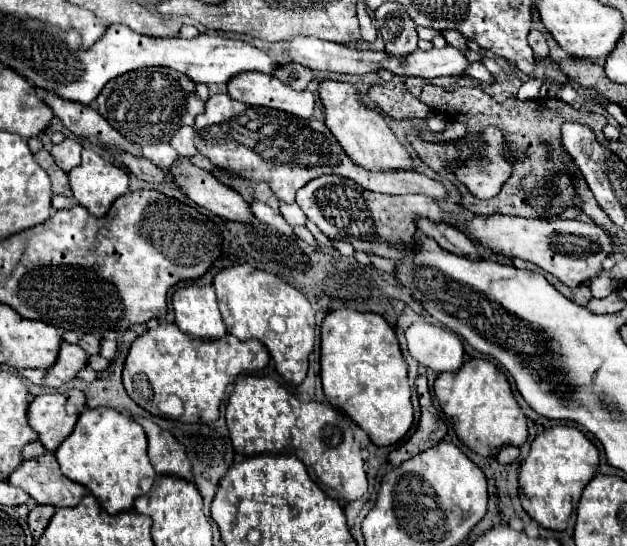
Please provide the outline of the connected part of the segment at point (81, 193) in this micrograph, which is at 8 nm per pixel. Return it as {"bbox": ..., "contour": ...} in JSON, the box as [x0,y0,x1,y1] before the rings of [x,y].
{"bbox":[68,148,128,218],"contour":[[[90,148],[82,150],[82,164],[72,168],[68,176],[78,204],[98,218],[108,212],[116,198],[128,192],[128,174]]]}

